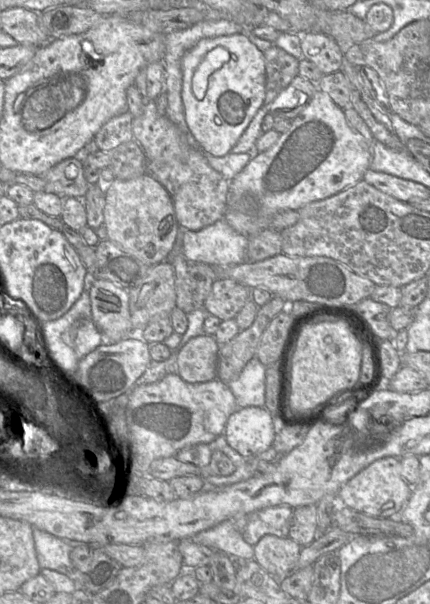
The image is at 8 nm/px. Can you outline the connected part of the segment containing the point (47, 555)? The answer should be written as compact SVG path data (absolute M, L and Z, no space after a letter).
M32 527L32 534L35 544L35 551L38 563L41 569L50 569L62 573L73 580L77 588L84 587L84 574L77 570L70 559L70 551L72 544L64 539L58 538L46 531L40 530L37 527Z

